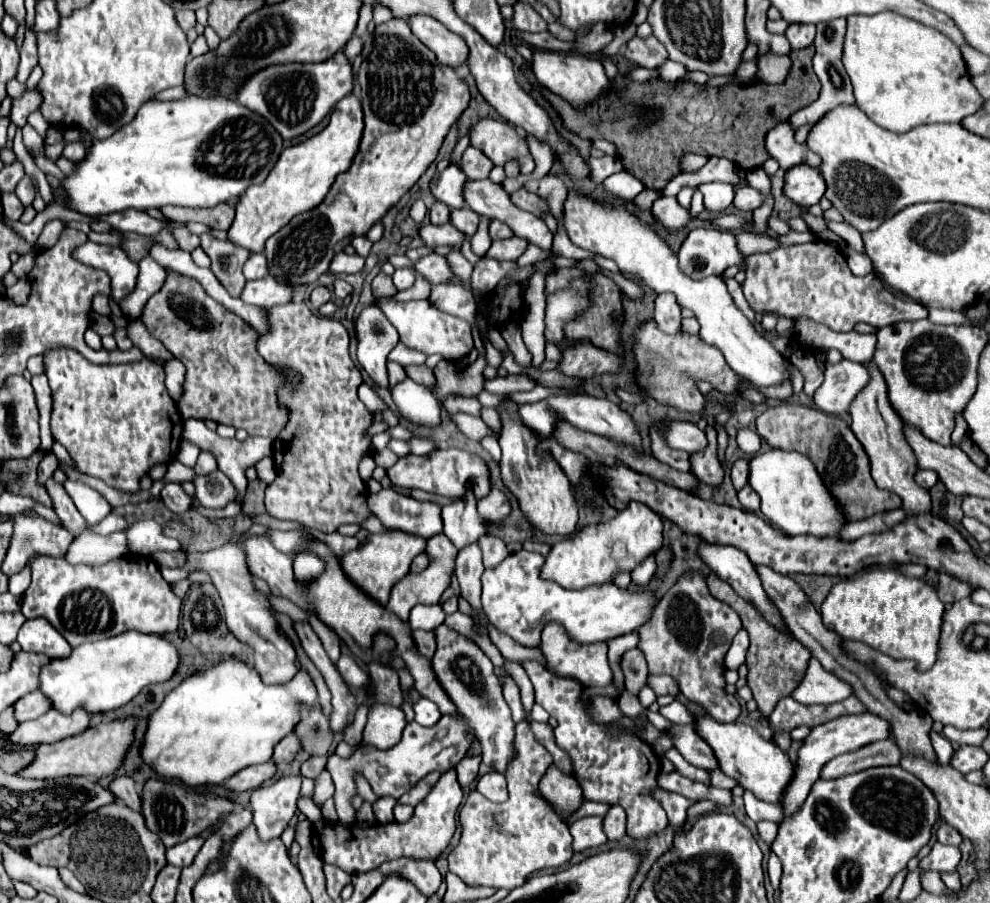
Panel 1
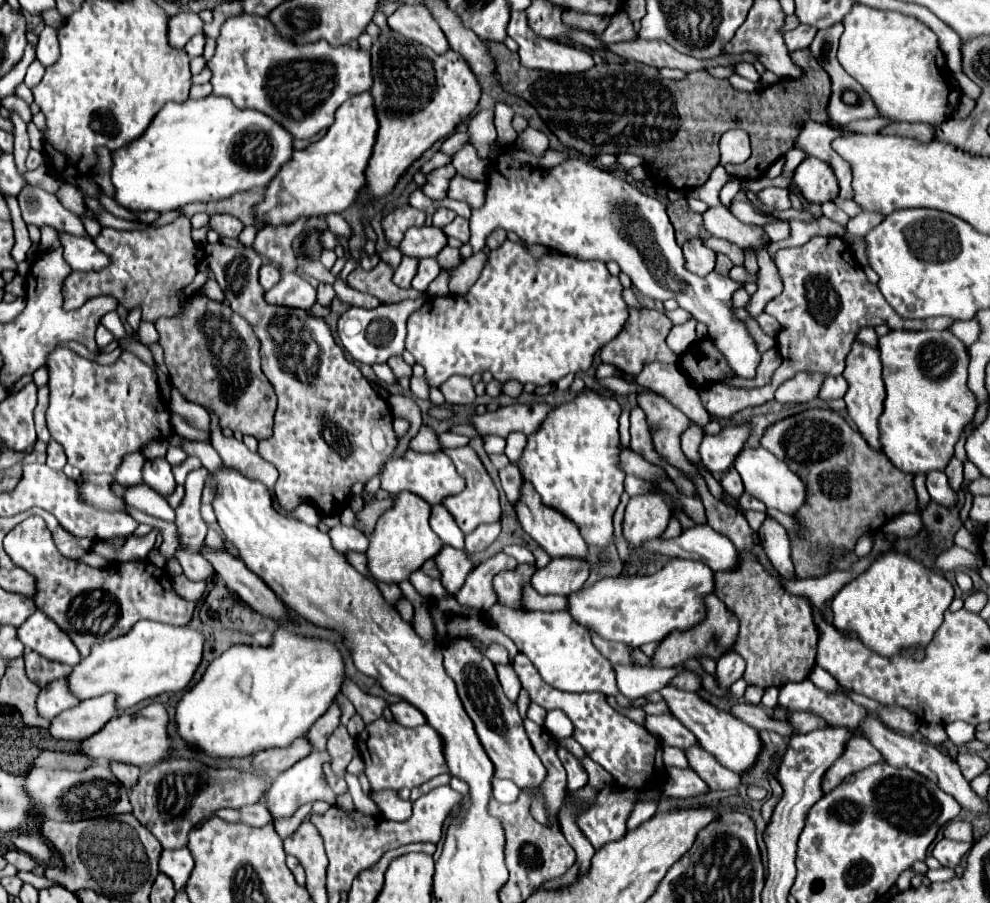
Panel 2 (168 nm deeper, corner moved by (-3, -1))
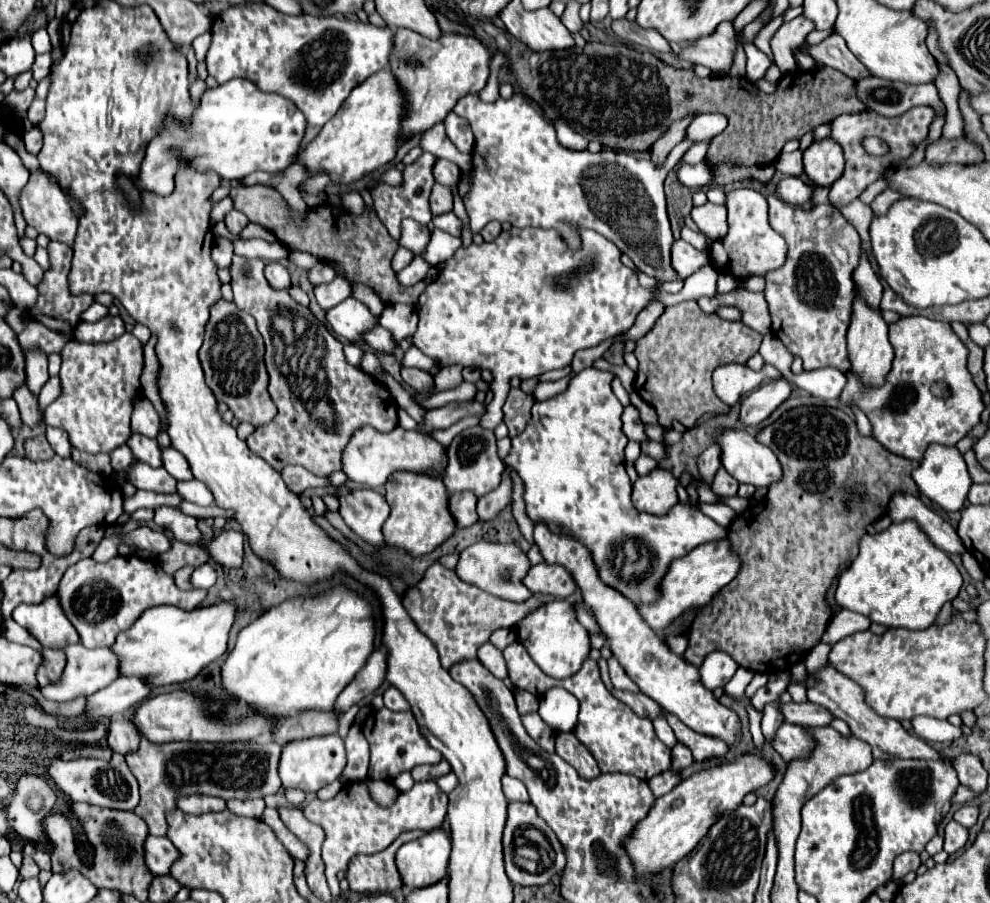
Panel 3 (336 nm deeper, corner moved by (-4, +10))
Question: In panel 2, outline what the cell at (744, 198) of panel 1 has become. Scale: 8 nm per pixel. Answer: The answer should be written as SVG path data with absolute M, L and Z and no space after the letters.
M764 188L762 192L758 192L758 196L766 206L770 206L774 210L780 210L780 212L788 210L792 206L790 204L790 194L788 194L786 188Z

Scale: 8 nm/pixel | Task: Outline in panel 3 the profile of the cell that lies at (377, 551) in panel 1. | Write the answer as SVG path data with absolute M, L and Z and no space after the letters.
M397 471L387 479L385 489L385 499L391 507L391 515L383 523L385 543L403 549L411 557L421 557L441 547L453 535L455 521L447 511L447 489L443 487L441 479Z

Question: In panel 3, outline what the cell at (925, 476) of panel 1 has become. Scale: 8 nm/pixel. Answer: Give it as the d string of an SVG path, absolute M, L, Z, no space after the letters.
M931 445L925 451L921 465L913 471L913 481L917 483L919 491L927 499L937 503L945 511L961 511L963 503L967 499L967 491L971 487L971 477L967 473L967 465L965 465L961 453L957 451L957 447L939 447L939 445Z

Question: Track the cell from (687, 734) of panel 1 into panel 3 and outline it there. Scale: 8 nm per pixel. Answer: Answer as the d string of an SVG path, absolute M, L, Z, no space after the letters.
M613 689L613 695L623 701L625 705L629 705L639 717L649 717L649 719L657 719L657 717L665 717L665 709L655 703L651 697L647 695L635 695L635 693L629 693L629 691L617 691Z

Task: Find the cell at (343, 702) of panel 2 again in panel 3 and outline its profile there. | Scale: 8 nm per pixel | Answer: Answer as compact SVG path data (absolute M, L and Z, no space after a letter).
M353 705L347 713L343 713L341 717L339 717L339 735L345 739L345 735L347 735L347 731L349 731L349 727L351 727L351 723L353 723L353 719L355 719L355 715L357 715L357 711L359 711L359 707L357 705Z

